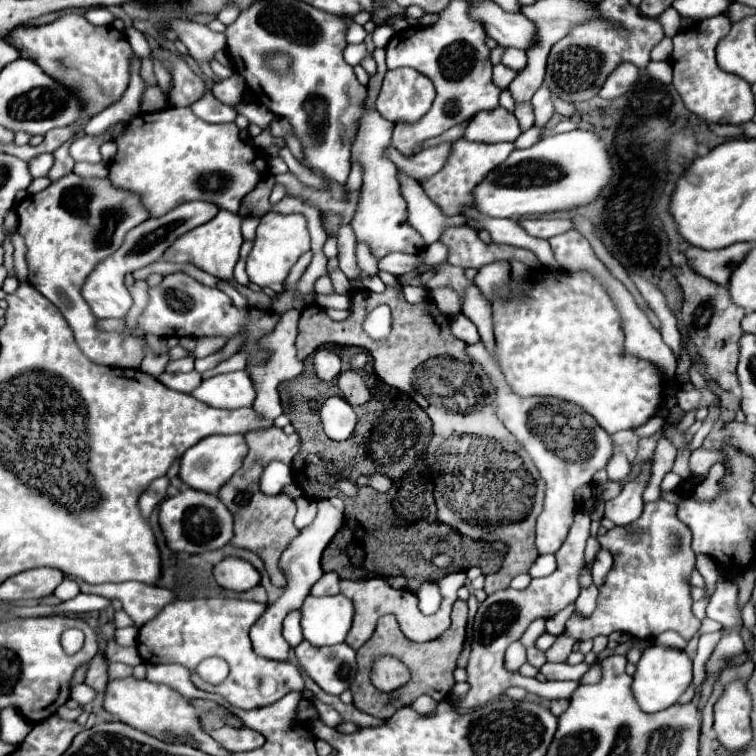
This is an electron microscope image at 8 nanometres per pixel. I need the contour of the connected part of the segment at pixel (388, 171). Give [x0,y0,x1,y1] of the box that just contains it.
[351,108,425,256]

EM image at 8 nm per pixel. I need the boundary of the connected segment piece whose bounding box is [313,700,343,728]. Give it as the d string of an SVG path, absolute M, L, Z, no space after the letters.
M313 700L313 706L317 708L317 712L319 712L319 718L327 724L327 726L331 726L331 728L337 728L341 722L343 722L343 718L339 716L339 712L337 710L333 710L331 706L327 706L327 704L323 704L323 702L319 702L319 700Z

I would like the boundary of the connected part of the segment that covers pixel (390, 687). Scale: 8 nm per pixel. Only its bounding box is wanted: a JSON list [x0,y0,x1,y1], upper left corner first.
[370,658,411,692]

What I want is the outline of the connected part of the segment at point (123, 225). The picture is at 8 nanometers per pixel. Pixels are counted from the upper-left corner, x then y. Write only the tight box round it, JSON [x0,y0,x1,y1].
[17,174,149,368]

